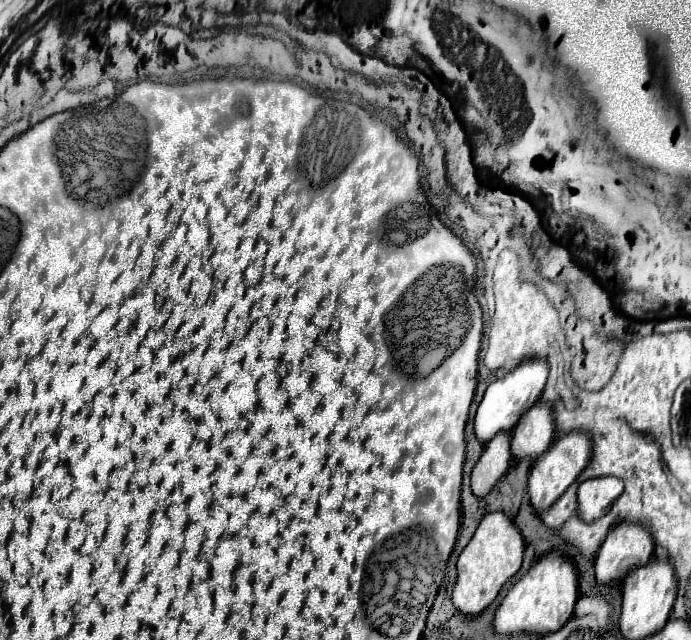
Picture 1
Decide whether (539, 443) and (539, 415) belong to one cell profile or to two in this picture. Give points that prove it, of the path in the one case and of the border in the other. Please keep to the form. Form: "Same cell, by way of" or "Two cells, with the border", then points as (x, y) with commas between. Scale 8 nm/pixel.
Same cell, by way of (538, 429)

